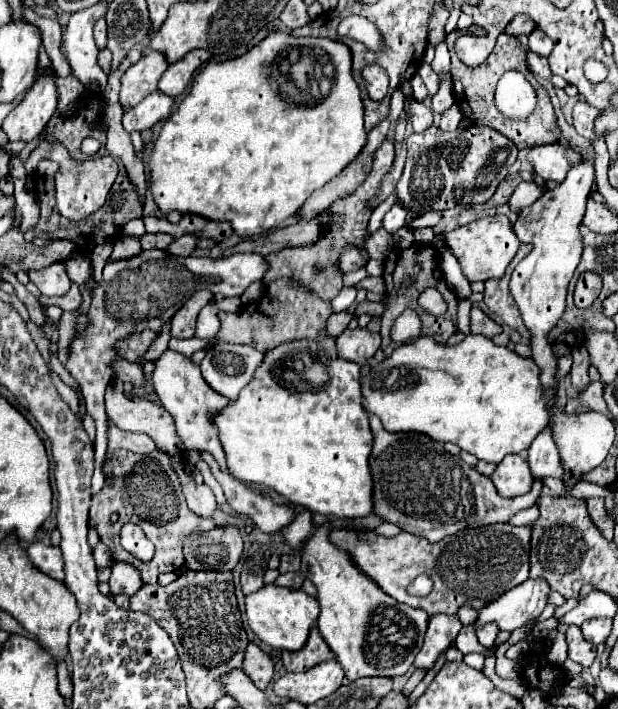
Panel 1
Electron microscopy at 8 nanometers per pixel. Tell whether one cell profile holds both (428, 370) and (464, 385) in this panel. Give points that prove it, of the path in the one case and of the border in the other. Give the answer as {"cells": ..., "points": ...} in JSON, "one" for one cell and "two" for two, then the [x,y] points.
{"cells":"one","points":[[446,388]]}

